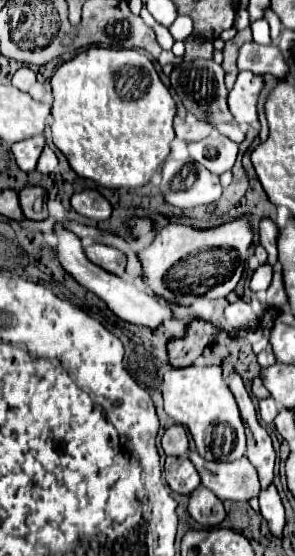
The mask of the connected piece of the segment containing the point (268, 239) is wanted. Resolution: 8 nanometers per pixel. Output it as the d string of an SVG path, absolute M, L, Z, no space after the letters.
M263 217L263 219L259 221L259 243L267 249L267 253L269 253L269 263L271 263L271 265L277 263L275 233L277 233L277 225L275 225L269 217Z

